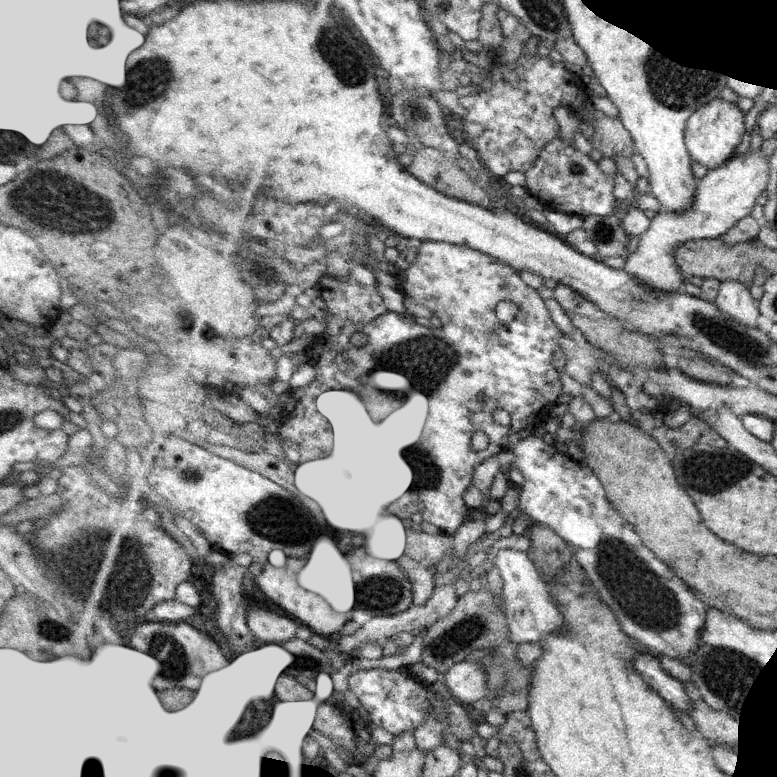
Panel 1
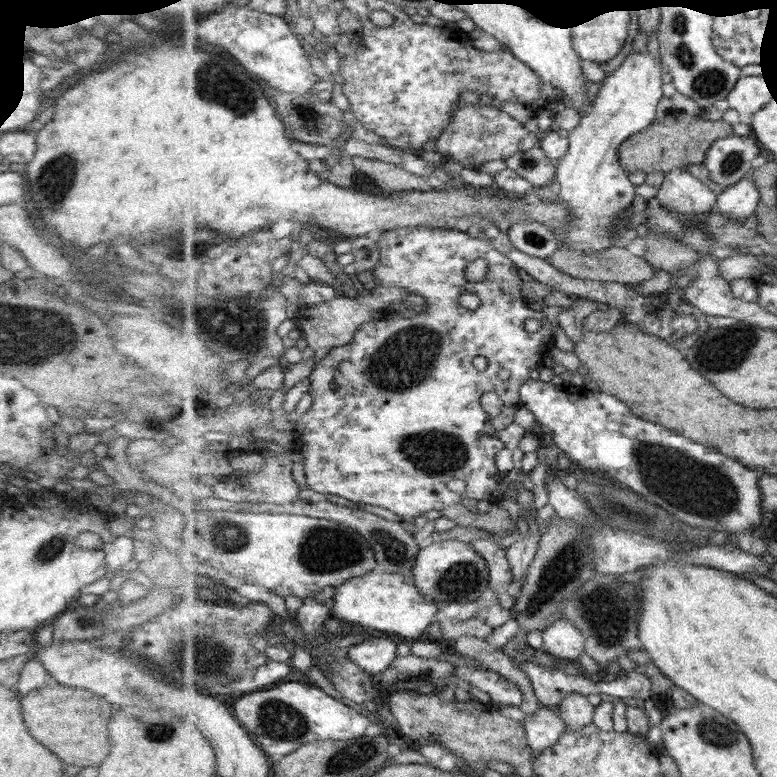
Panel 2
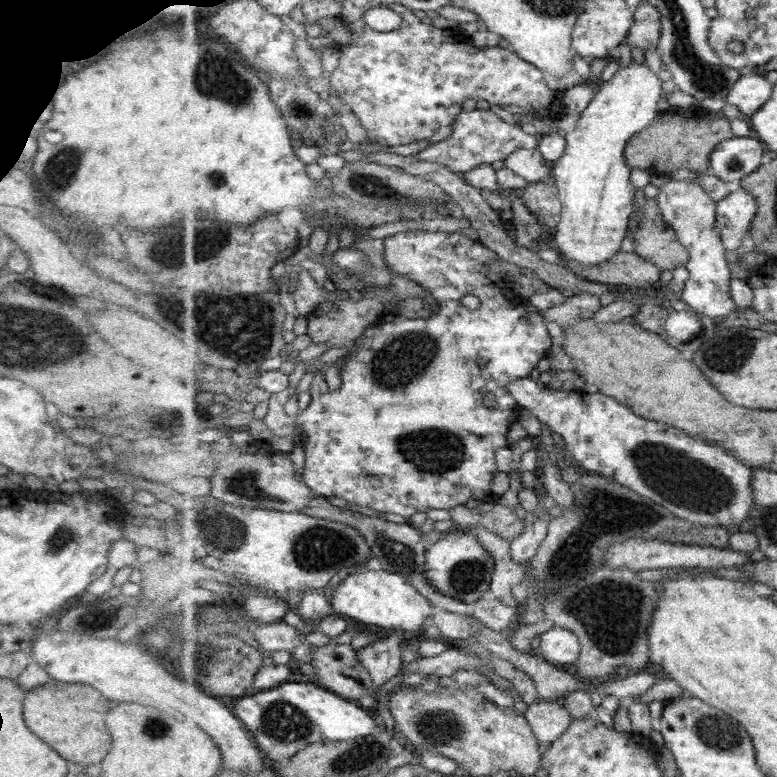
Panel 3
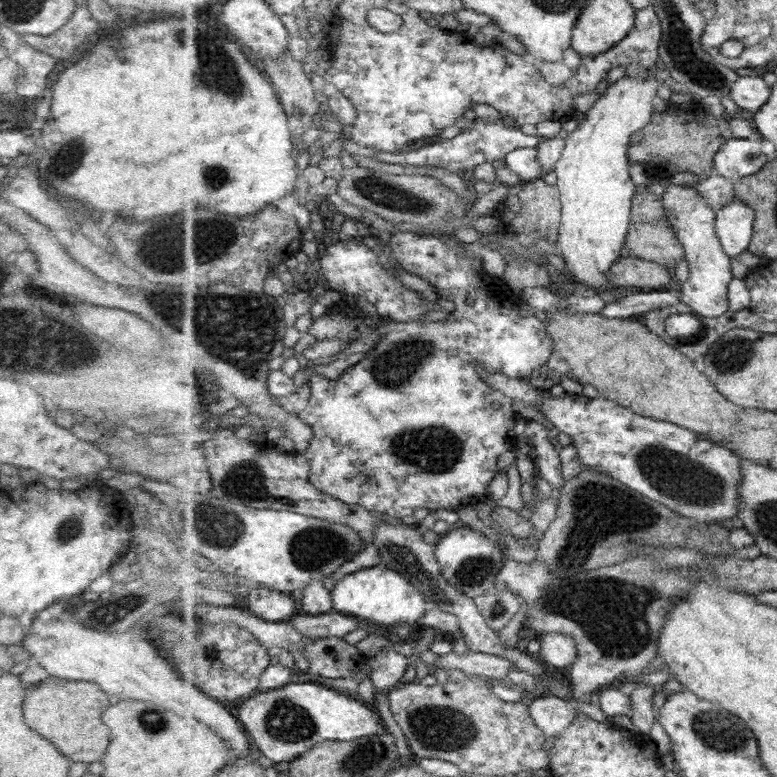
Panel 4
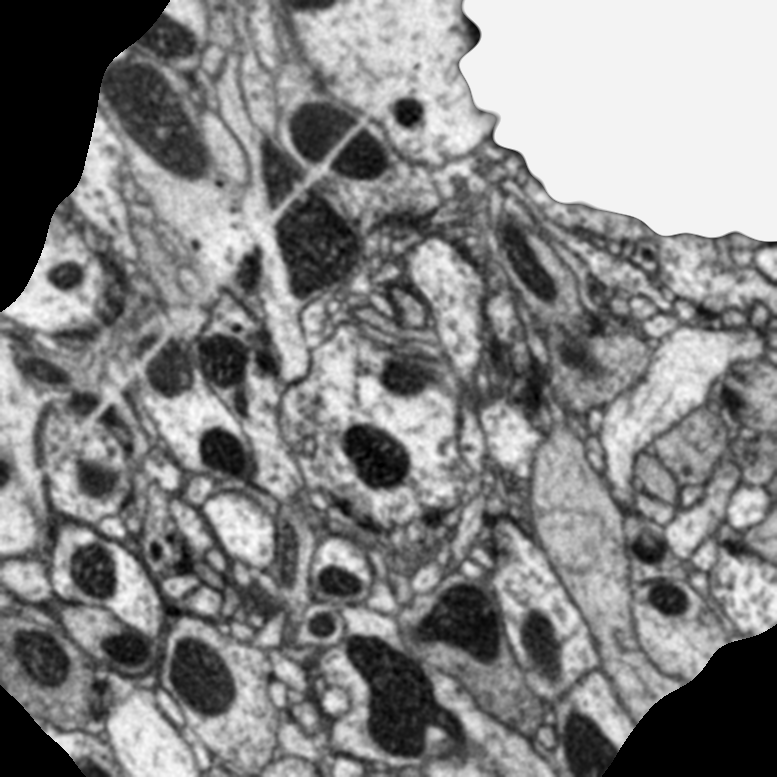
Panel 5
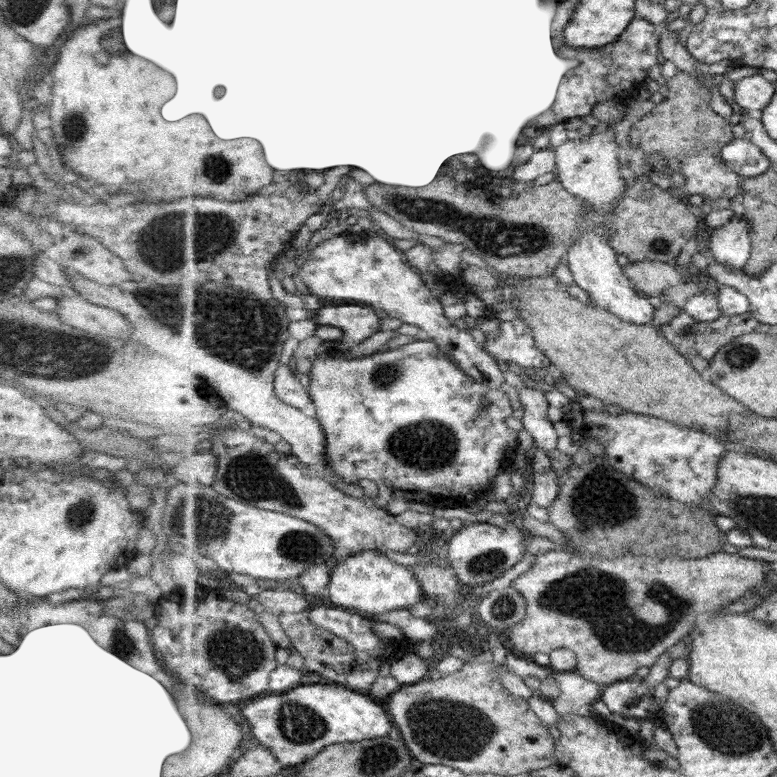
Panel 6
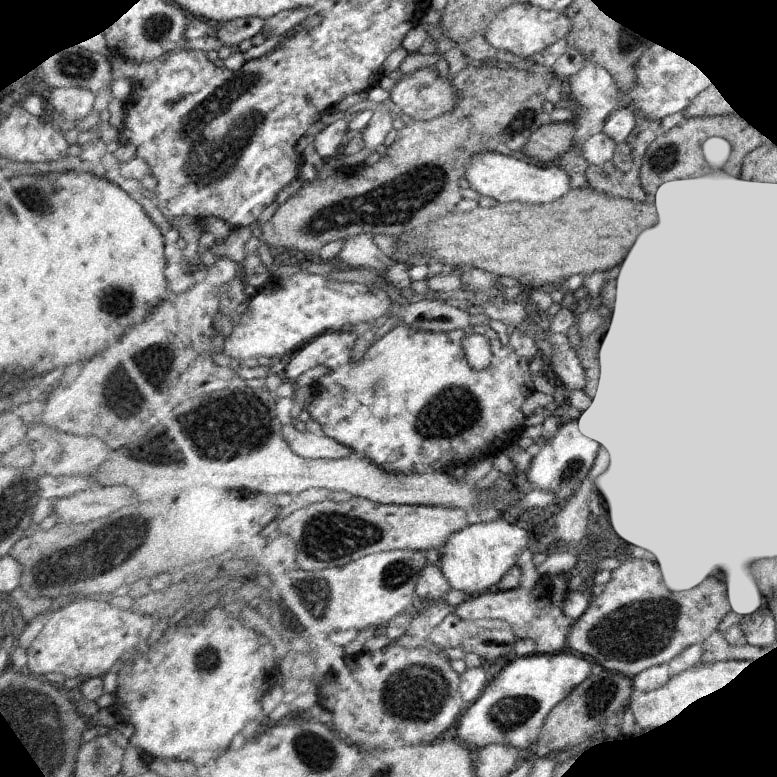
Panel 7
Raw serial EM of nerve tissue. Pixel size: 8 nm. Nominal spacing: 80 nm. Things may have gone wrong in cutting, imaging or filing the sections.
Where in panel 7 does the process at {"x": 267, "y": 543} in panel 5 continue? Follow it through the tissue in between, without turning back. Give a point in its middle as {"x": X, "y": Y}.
{"x": 479, "y": 556}

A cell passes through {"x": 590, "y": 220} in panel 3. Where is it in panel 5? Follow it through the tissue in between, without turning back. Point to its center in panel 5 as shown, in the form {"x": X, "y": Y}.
{"x": 686, "y": 365}

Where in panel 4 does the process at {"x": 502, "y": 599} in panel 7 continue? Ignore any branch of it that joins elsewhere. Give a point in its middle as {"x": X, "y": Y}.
{"x": 332, "y": 625}

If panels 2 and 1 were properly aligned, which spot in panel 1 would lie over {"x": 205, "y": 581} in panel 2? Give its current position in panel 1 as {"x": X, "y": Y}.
{"x": 148, "y": 502}

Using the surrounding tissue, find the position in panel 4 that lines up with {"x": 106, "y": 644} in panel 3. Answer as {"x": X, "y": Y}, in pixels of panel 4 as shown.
{"x": 106, "y": 644}

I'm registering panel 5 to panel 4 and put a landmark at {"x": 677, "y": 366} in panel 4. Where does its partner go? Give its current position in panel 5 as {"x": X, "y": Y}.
{"x": 617, "y": 567}

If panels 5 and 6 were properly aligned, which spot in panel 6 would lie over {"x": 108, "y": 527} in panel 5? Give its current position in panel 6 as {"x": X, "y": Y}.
{"x": 275, "y": 680}

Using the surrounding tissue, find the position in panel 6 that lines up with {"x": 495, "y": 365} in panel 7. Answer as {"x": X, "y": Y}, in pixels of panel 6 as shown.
{"x": 489, "y": 430}

